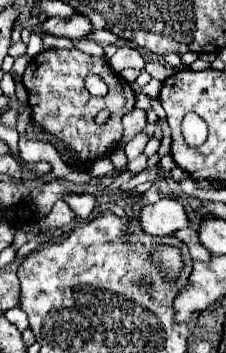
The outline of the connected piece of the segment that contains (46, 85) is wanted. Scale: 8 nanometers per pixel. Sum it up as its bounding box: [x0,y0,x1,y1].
[21,49,135,165]

